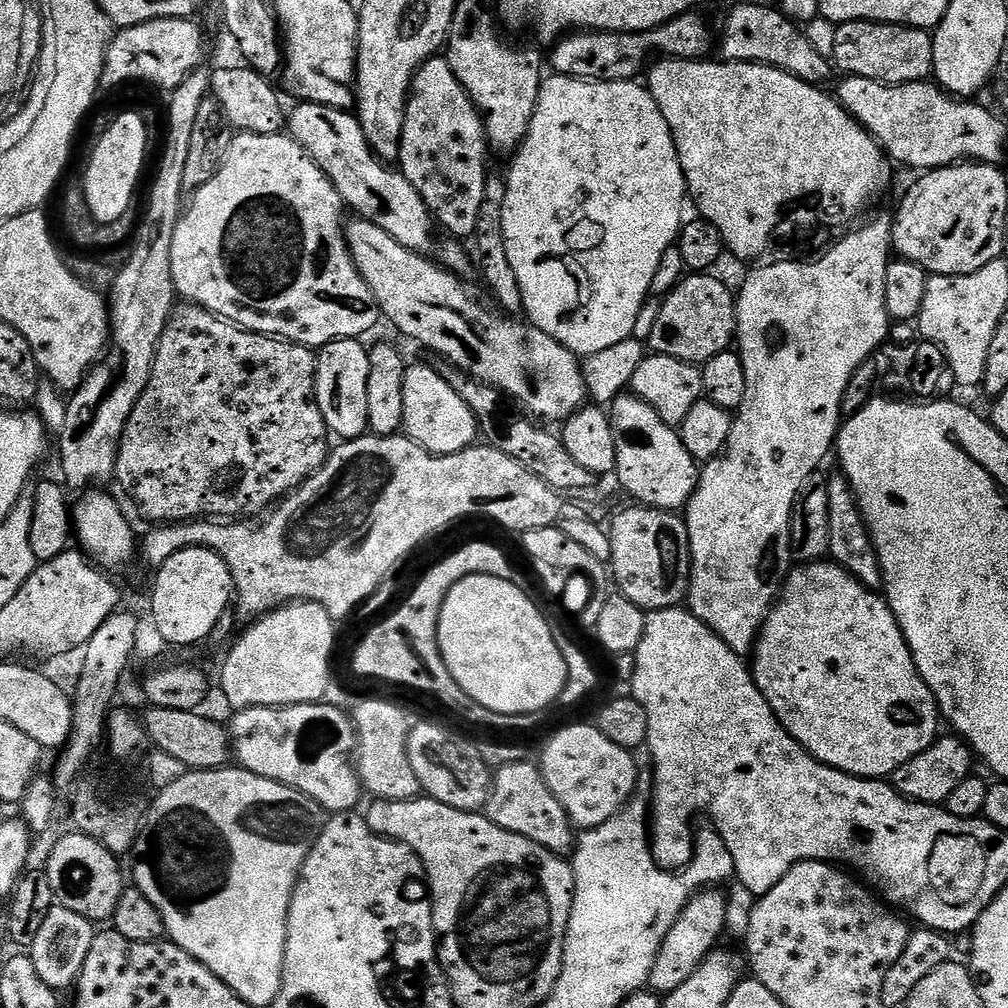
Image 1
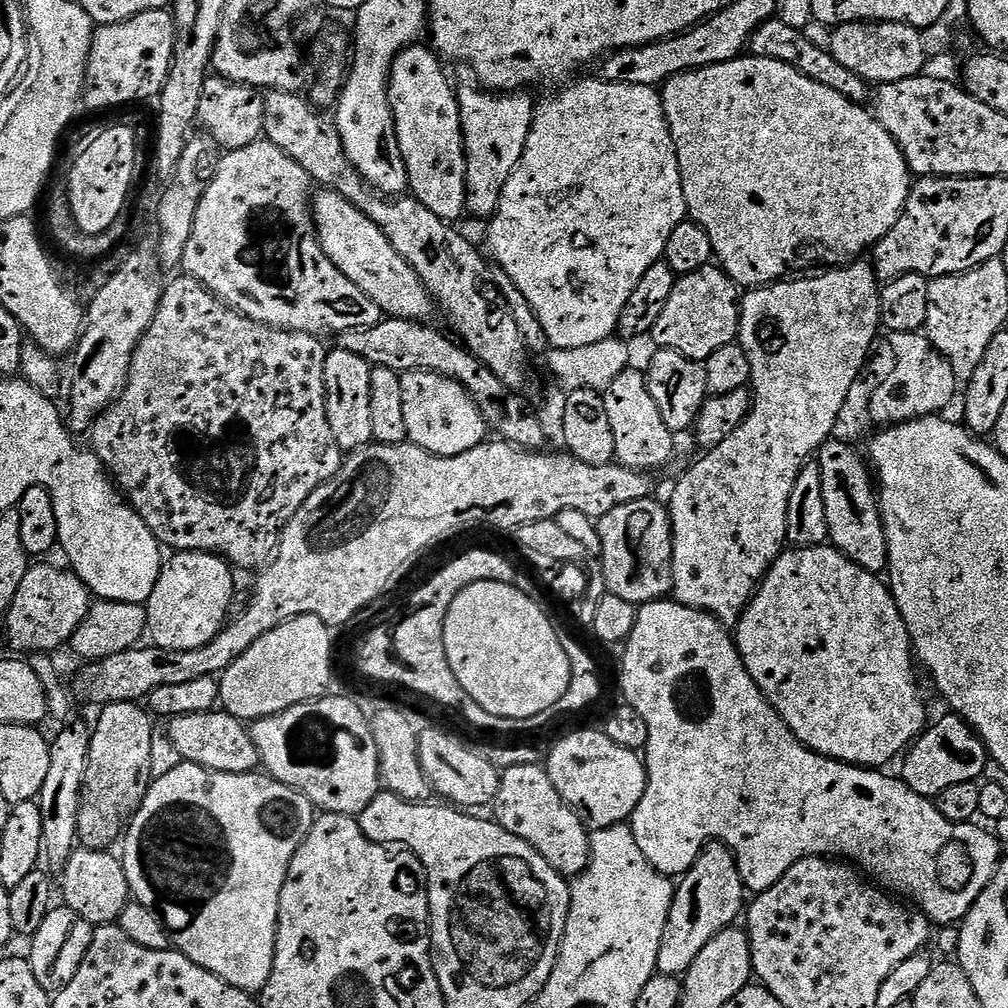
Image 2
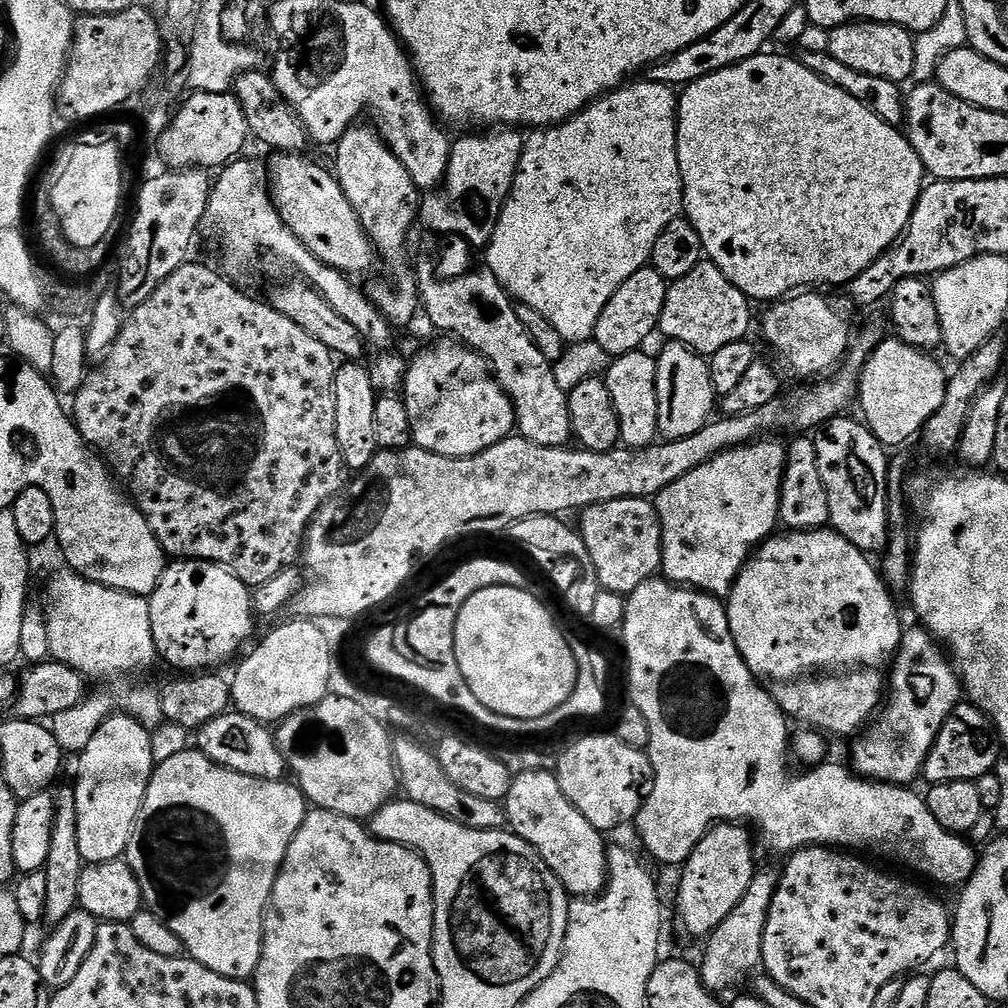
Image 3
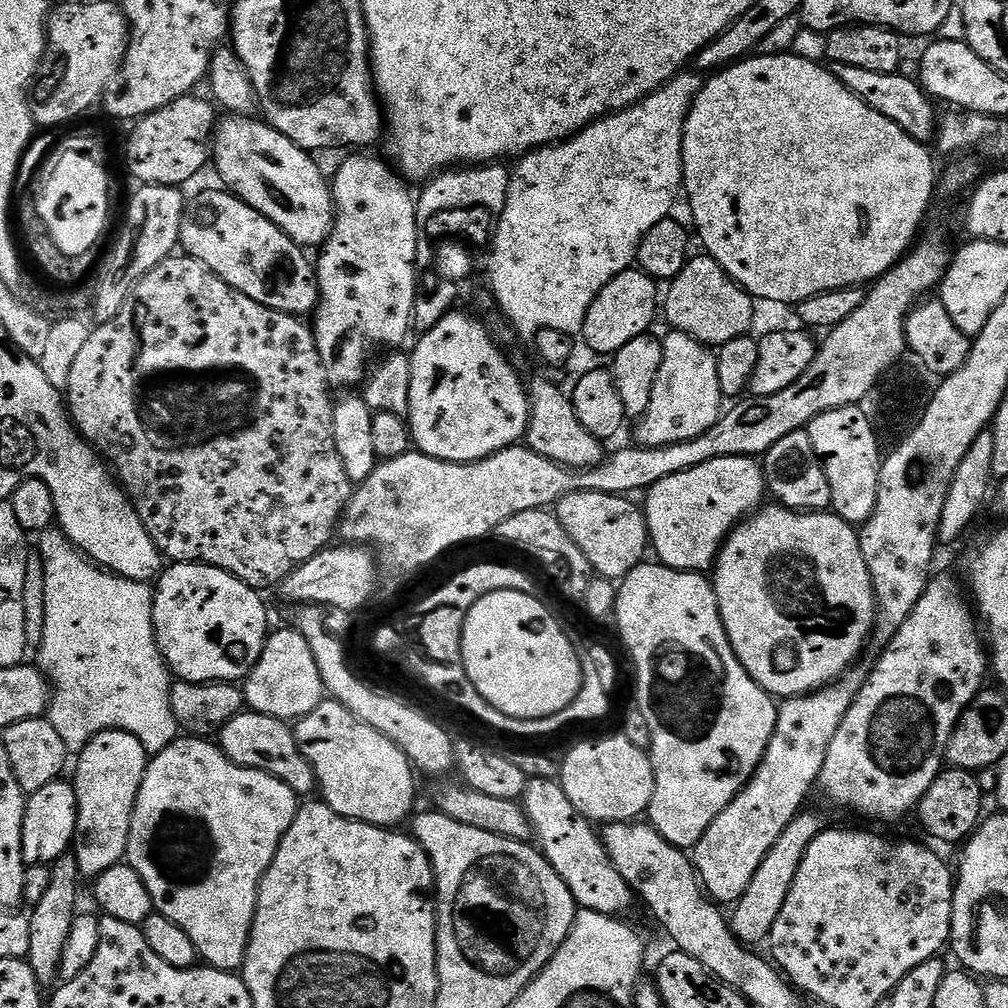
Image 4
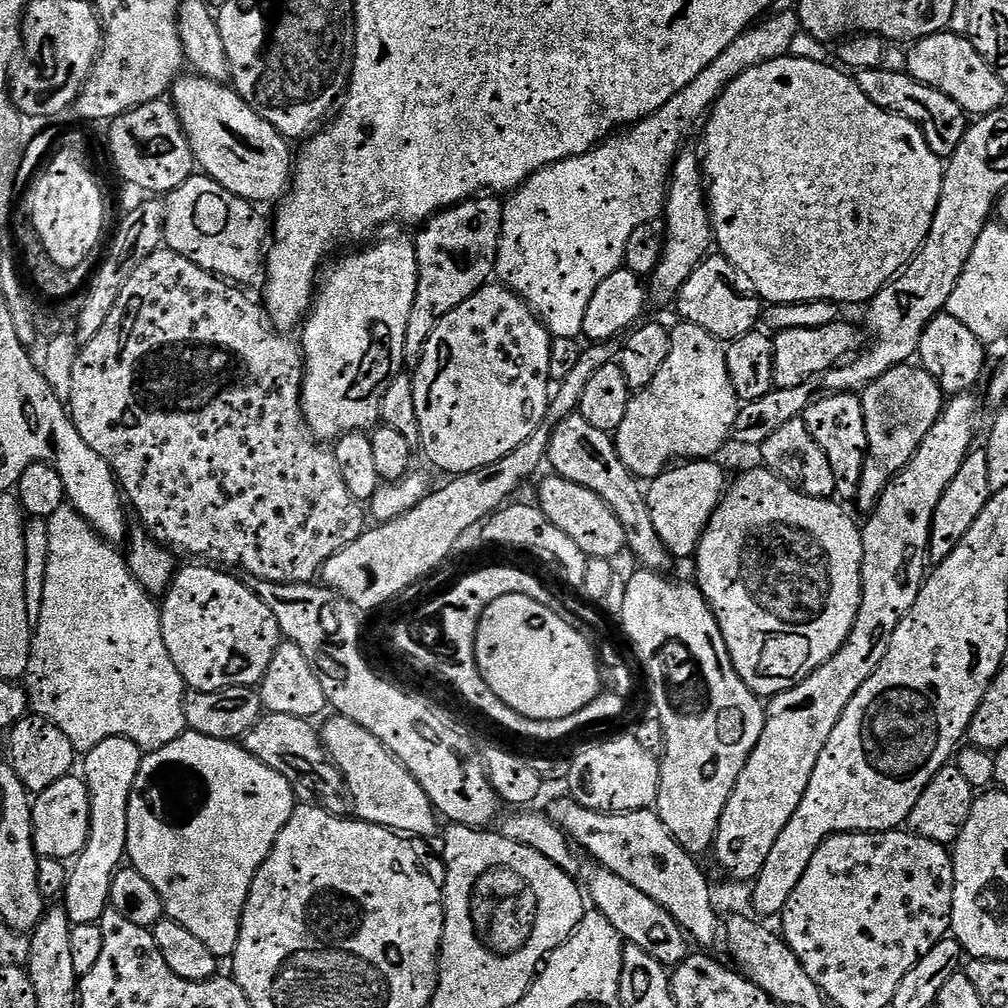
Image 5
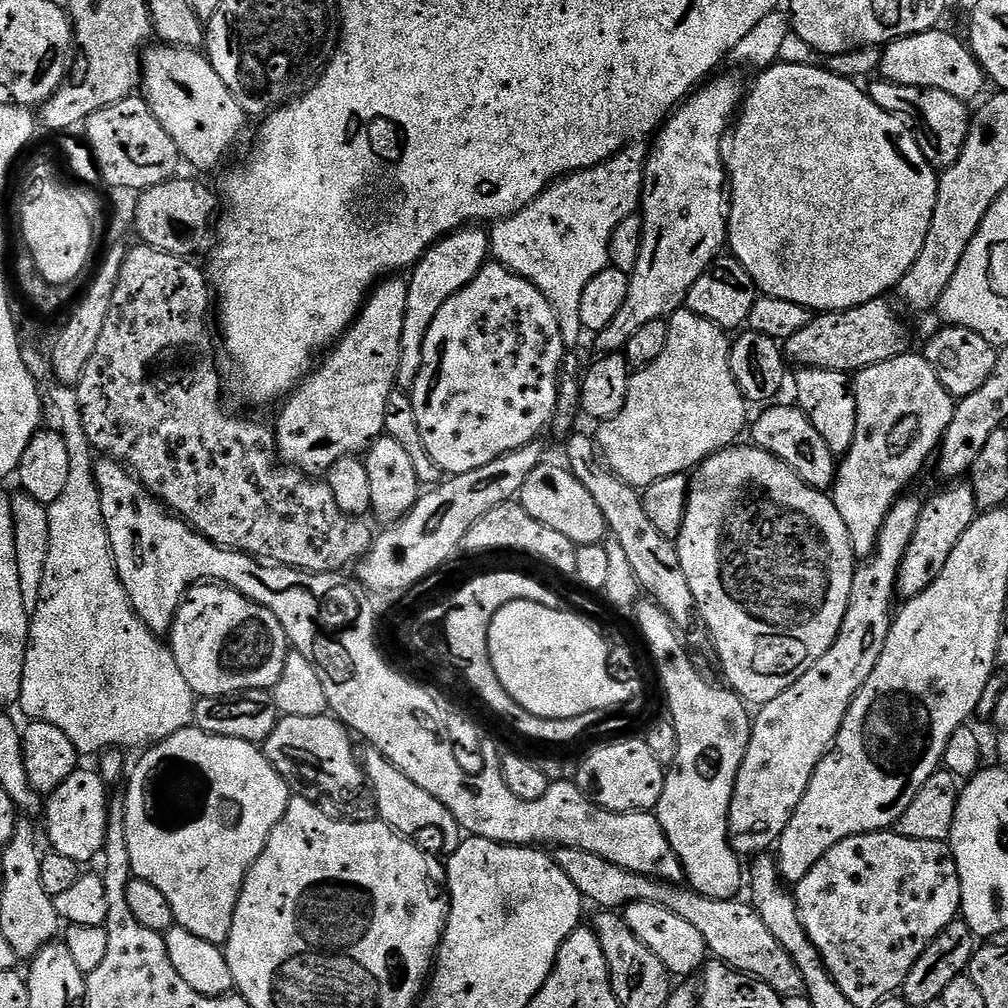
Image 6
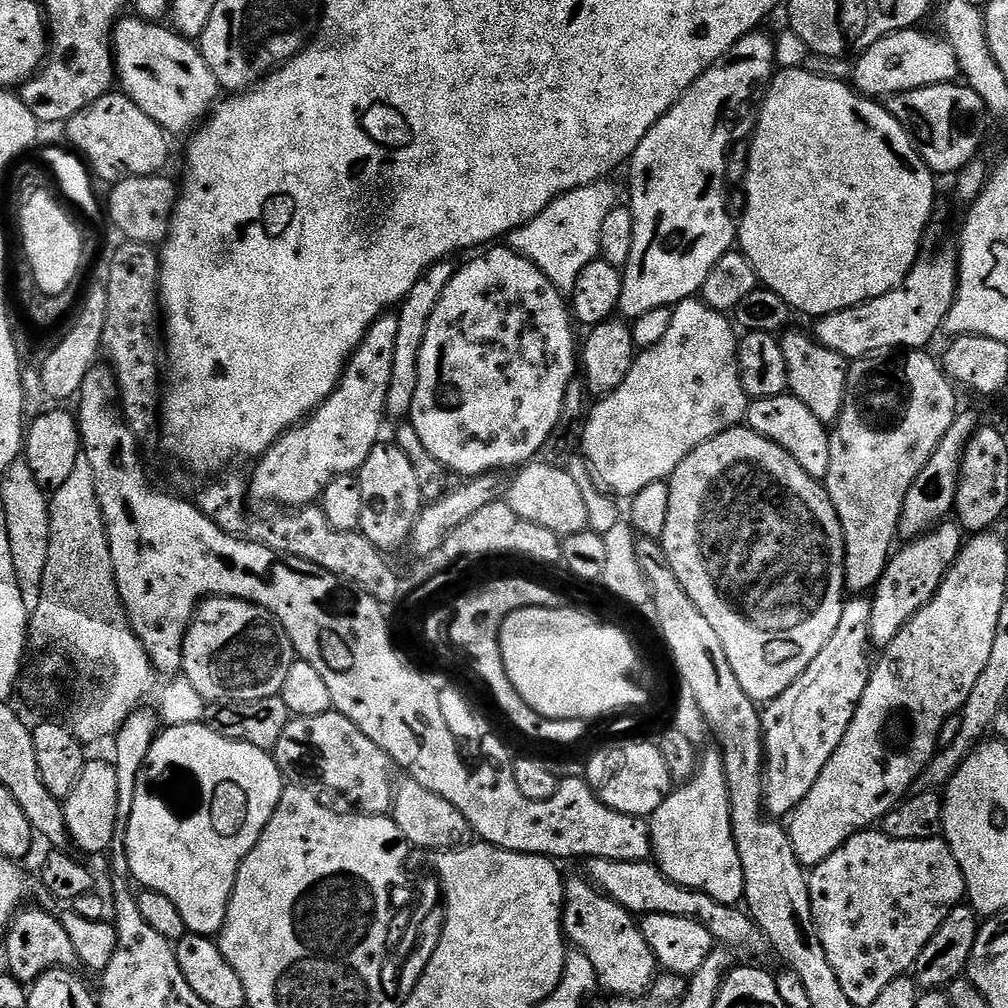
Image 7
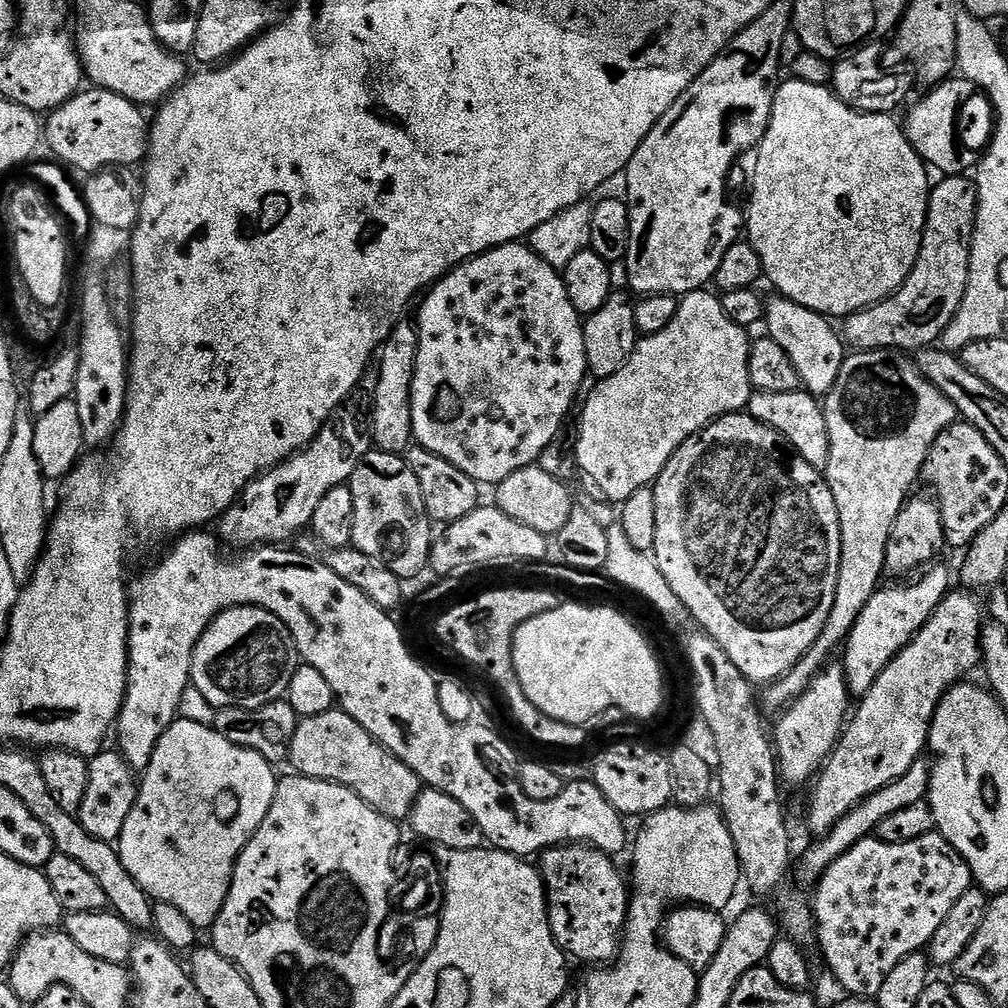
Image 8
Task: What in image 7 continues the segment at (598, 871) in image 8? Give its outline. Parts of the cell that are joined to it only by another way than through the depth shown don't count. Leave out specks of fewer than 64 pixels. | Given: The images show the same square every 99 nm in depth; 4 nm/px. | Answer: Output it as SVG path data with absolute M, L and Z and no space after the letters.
M569 879L564 885L564 934L567 943L586 958L596 971L596 983L616 998L640 998L656 982L658 965L642 934L637 917L599 892L587 879Z

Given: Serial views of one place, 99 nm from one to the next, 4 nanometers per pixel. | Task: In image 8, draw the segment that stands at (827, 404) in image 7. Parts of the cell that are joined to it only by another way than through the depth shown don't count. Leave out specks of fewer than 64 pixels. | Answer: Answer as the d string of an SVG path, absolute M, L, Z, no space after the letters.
M779 294L767 297L764 306L763 323L768 324L767 335L786 354L790 354L790 362L794 362L794 370L798 370L800 388L817 398L827 396L828 392L838 382L838 374L842 370L842 362L846 355L846 344L831 319L806 306L798 306L798 302L787 300Z

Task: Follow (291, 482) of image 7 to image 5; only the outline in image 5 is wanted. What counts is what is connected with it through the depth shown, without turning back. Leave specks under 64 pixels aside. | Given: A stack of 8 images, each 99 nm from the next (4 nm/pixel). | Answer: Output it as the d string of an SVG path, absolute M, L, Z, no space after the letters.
M404 236L379 240L338 261L329 270L328 277L326 272L314 297L314 307L303 321L304 333L298 336L304 353L304 381L300 395L304 426L321 442L335 442L351 432L367 433L375 429L381 423L382 398L386 398L392 379L401 375L405 367L406 322L418 290L416 246Z

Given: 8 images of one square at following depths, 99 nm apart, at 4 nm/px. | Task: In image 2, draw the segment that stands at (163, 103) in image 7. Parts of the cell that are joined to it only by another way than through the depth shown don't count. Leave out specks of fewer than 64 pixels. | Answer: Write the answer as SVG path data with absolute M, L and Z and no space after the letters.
M320 190L315 193L311 201L312 215L316 222L316 230L320 238L320 245L334 266L362 290L380 307L385 317L397 320L418 320L421 322L429 319L434 301L424 289L424 283L414 274L414 270L390 246L386 234L382 234L380 227L371 220L362 210L358 210L339 192Z

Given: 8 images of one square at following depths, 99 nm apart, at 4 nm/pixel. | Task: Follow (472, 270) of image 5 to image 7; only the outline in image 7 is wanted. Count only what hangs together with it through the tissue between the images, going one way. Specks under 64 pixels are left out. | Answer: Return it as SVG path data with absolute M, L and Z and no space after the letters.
M451 259L439 260L432 264L418 282L414 282L414 290L399 305L396 321L398 322L398 339L394 341L394 371L390 373L390 390L386 394L386 412L396 422L411 417L414 406L414 390L418 390L418 358L422 350L422 342L426 338L426 330L430 318L434 314L434 306L438 298L442 298L442 290L450 286L450 278L454 278L457 265Z

